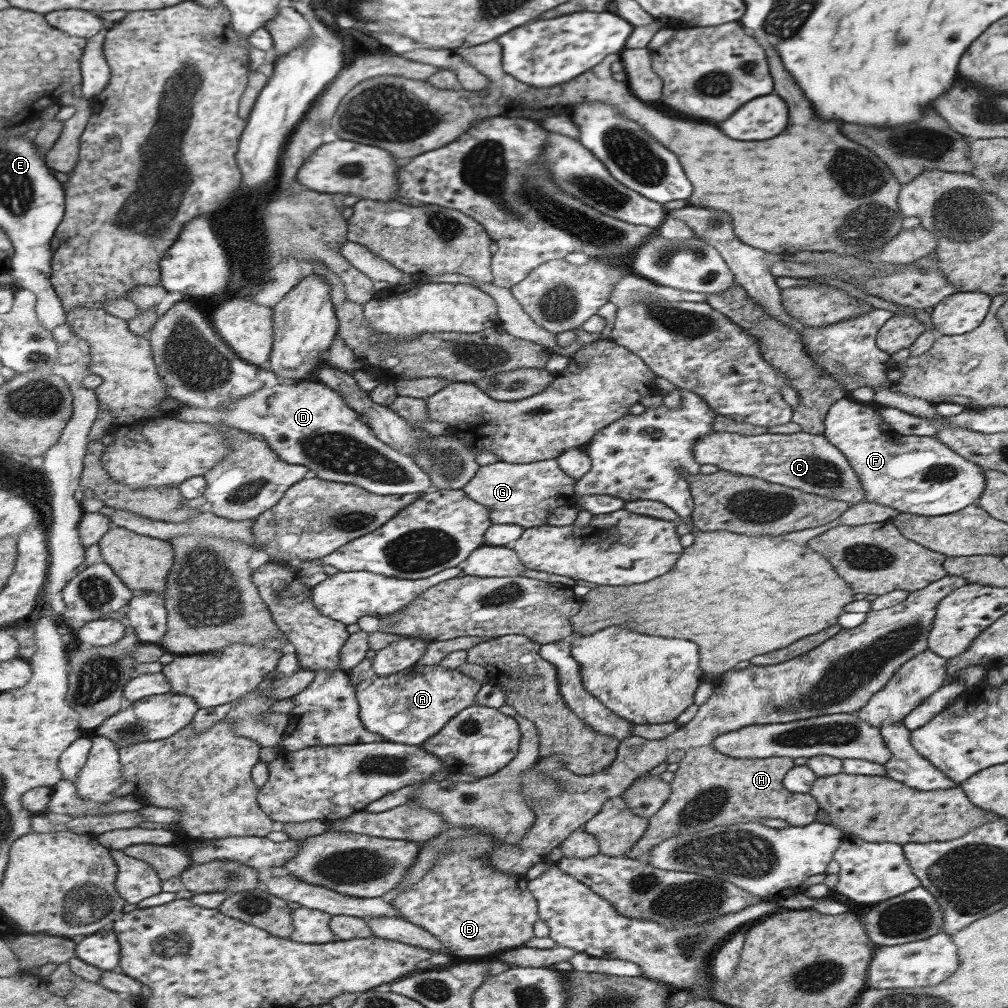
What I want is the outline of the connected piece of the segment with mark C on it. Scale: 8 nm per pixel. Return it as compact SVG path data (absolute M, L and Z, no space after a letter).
M723 431L711 432L694 444L695 460L701 464L712 464L719 469L765 482L807 491L849 505L867 501L858 474L850 466L845 455L835 447L825 434L769 434L744 436Z

